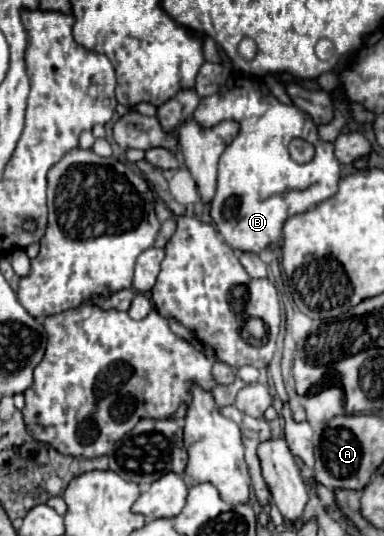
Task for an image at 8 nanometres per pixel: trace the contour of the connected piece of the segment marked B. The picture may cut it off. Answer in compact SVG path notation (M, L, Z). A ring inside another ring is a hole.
M242 80L238 86L224 86L220 92L200 100L193 119L204 128L222 120L236 120L240 124L238 136L220 156L218 186L210 202L214 226L232 250L260 254L282 236L282 224L290 216L306 212L334 196L340 180L334 146L320 142L316 124L300 108L282 104L264 84ZM294 138L302 138L314 146L316 154L310 162L298 164L290 158L288 144Z

